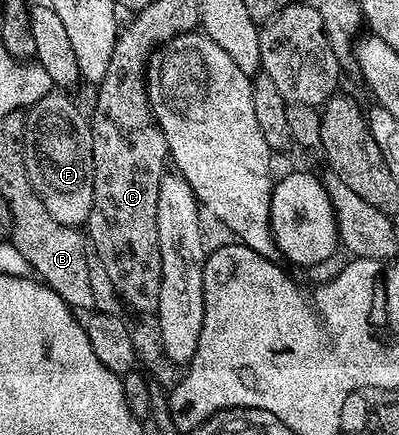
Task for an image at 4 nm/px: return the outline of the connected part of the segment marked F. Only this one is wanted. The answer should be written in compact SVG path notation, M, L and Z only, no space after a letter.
M53 93L42 97L33 107L27 108L24 120L24 160L30 185L38 193L46 213L67 227L83 228L90 217L94 205L94 141L92 125L87 114L84 115L67 99L67 94Z

